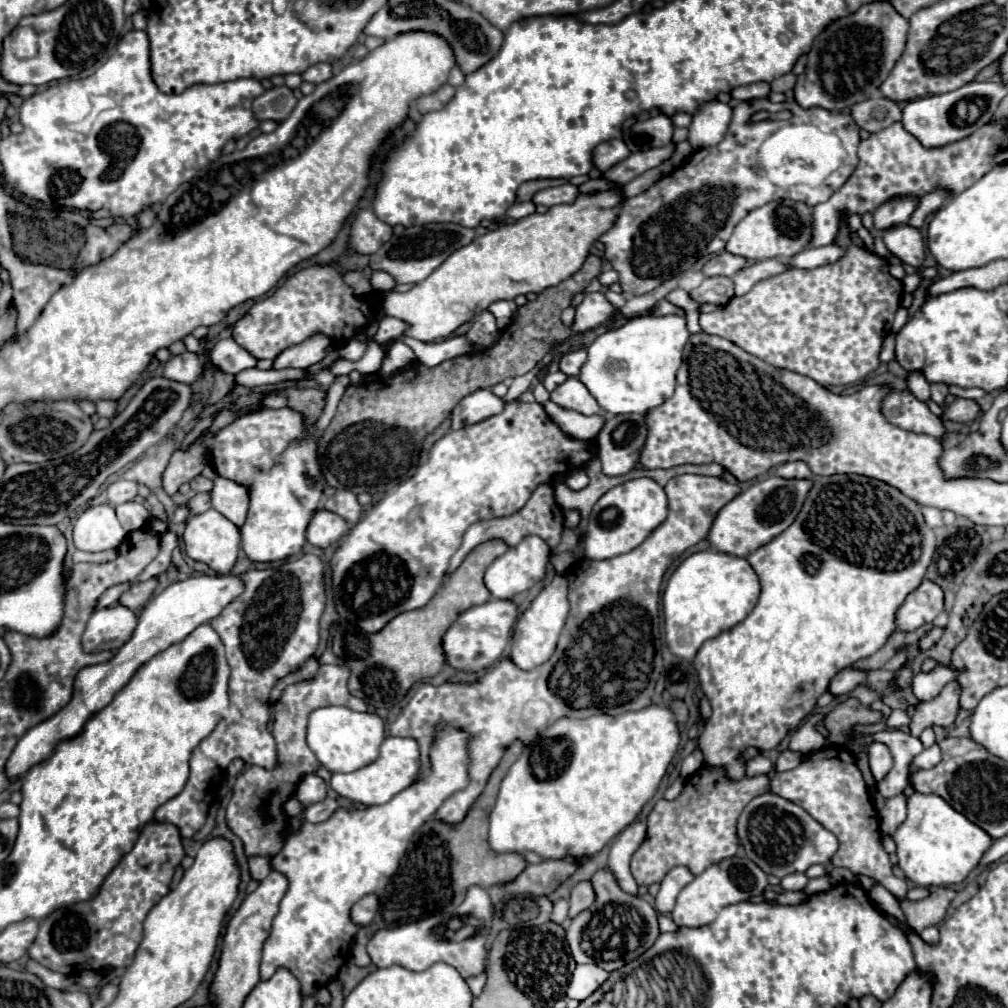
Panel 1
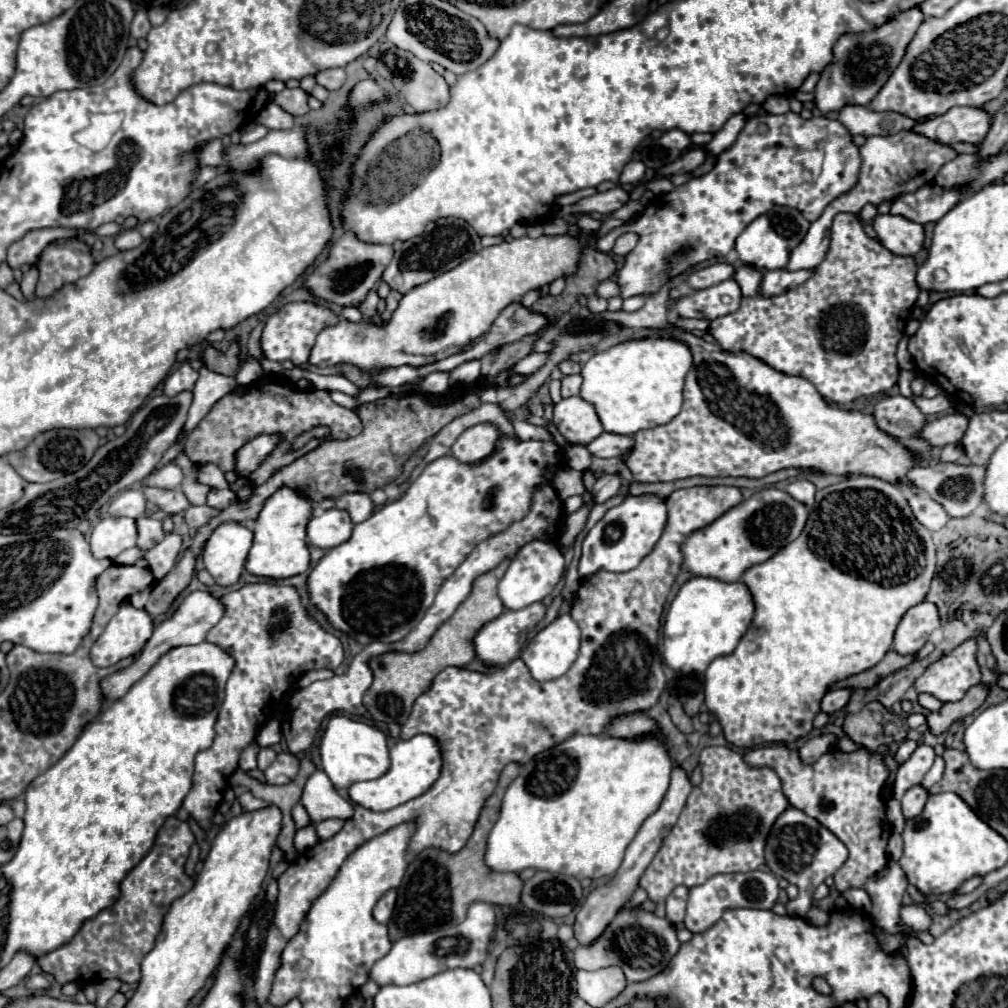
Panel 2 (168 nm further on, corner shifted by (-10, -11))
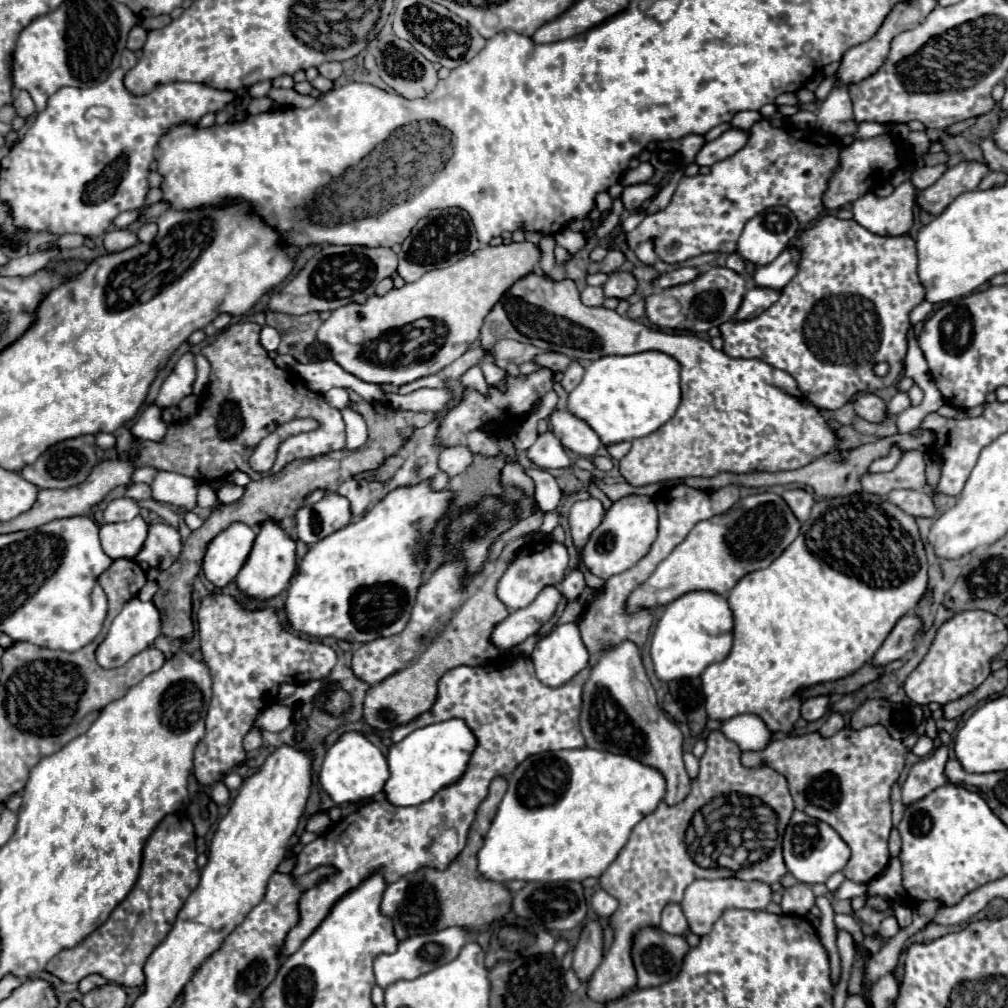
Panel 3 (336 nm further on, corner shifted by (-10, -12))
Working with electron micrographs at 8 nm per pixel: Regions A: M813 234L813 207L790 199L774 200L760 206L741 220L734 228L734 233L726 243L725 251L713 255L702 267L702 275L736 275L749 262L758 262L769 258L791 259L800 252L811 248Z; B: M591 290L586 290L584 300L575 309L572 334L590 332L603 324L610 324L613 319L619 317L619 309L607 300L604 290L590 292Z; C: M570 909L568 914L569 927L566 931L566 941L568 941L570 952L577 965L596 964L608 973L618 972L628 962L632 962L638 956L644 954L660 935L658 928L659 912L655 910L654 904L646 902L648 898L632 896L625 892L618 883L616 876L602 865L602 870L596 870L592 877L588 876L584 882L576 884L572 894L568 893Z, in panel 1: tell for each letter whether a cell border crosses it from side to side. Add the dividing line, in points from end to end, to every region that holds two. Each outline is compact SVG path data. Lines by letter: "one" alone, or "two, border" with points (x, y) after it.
A: two, border (725, 251), (741, 255), (749, 261)
B: one
C: two, border (587, 879), (594, 893), (593, 901), (588, 908), (569, 920)

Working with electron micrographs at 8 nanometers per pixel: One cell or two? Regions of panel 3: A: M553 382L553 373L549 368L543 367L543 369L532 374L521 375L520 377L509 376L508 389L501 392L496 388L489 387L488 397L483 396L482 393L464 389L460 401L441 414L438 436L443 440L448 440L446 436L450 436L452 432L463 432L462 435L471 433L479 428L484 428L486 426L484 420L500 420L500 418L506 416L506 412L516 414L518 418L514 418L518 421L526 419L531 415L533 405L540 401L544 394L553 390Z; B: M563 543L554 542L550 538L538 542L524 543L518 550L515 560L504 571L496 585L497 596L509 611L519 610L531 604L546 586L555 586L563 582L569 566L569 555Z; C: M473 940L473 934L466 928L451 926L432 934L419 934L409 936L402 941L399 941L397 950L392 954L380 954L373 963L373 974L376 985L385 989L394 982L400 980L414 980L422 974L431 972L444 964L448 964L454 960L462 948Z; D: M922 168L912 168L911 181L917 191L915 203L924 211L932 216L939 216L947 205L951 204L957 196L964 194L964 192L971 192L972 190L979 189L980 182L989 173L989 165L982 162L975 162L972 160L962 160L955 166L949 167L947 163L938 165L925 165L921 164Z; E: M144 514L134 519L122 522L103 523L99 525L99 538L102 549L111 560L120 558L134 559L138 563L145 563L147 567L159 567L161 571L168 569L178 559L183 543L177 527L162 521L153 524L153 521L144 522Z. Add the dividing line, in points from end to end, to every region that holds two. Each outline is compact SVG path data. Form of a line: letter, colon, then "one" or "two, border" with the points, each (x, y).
A: one
B: one
C: one
D: two, border (948, 166), (935, 181), (917, 191)
E: two, border (149, 522), (144, 543), (134, 558)

